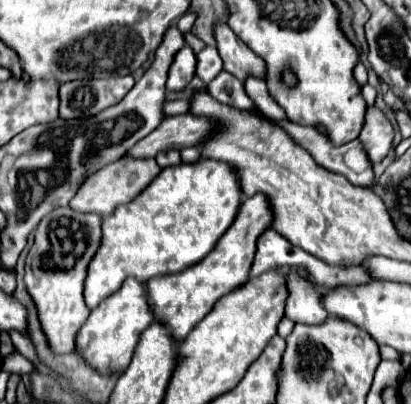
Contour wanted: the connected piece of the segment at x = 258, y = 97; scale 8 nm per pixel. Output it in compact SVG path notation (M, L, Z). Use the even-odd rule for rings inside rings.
M246 79L244 81L244 89L248 93L248 97L254 101L254 105L270 119L286 119L282 107L278 103L274 103L274 99L268 95L266 83L262 79Z

